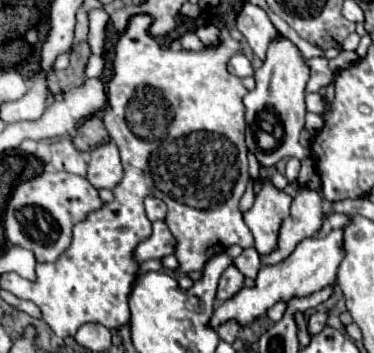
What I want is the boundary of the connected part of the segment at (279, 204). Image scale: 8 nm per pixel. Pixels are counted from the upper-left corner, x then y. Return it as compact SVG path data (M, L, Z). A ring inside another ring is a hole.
M265 178L255 204L243 214L245 224L255 236L255 248L259 254L269 254L277 246L277 234L283 218L289 216L291 196L279 190L271 178Z

